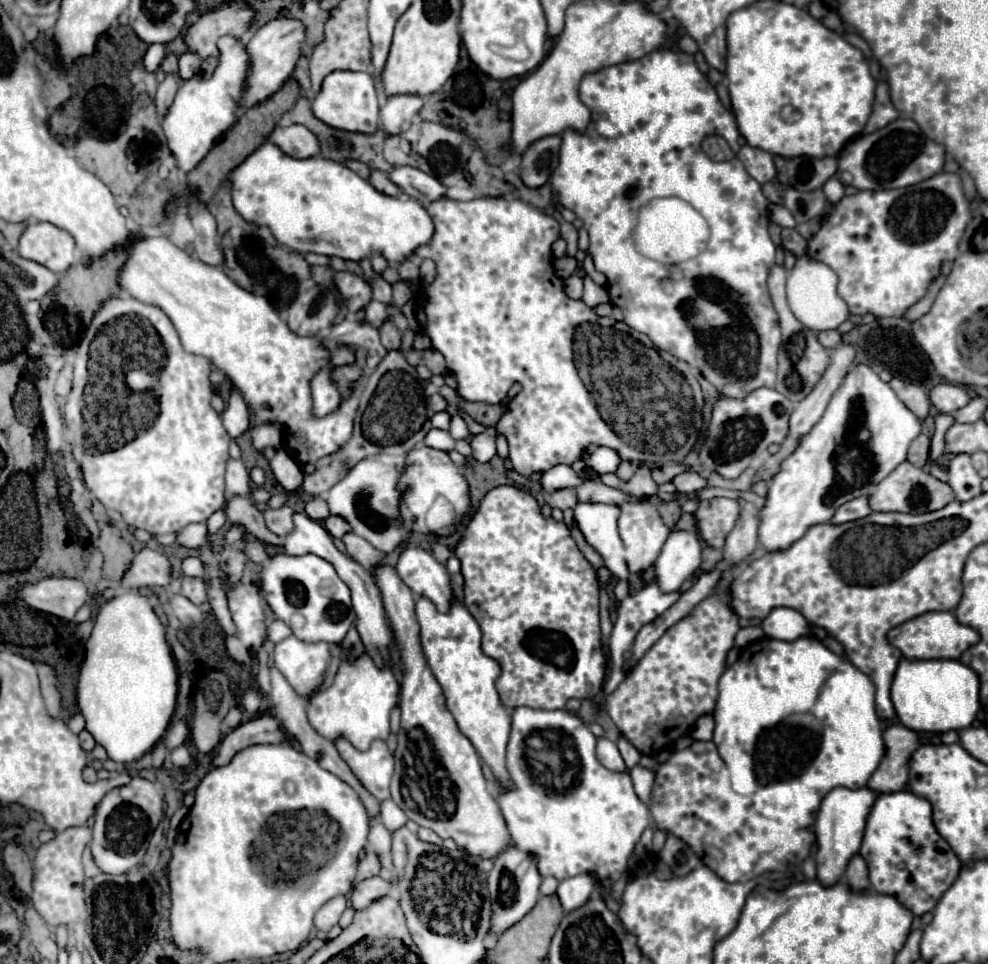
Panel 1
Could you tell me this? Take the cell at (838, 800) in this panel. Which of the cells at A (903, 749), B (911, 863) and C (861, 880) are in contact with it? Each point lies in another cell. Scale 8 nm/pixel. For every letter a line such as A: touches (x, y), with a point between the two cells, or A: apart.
A: touches (872, 788)
B: touches (866, 822)
C: touches (847, 863)

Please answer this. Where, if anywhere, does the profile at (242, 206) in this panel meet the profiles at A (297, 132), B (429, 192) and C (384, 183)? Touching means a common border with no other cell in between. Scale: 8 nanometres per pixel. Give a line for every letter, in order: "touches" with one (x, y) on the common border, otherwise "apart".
A: touches (291, 155)
B: touches (413, 198)
C: touches (381, 191)

